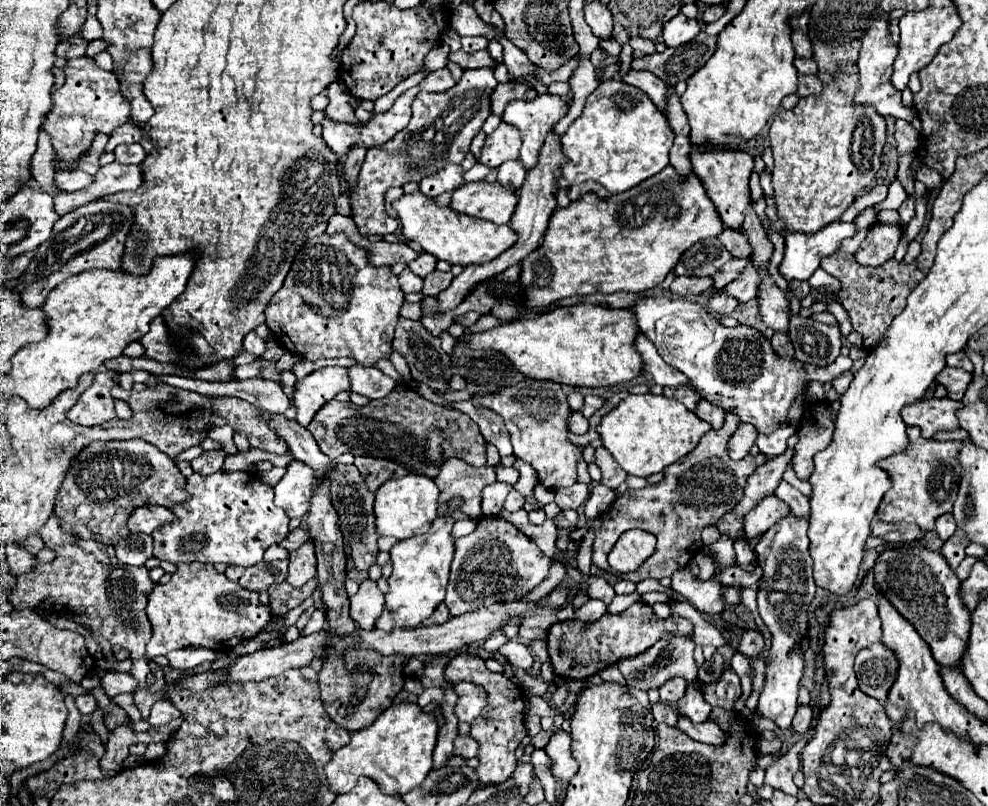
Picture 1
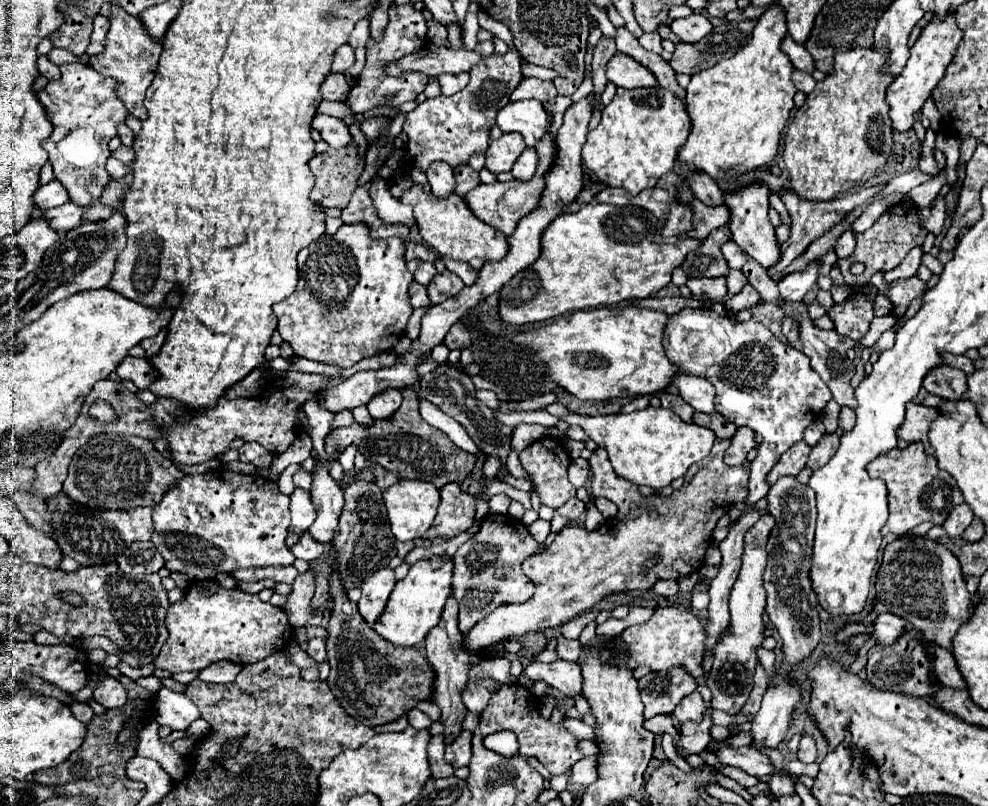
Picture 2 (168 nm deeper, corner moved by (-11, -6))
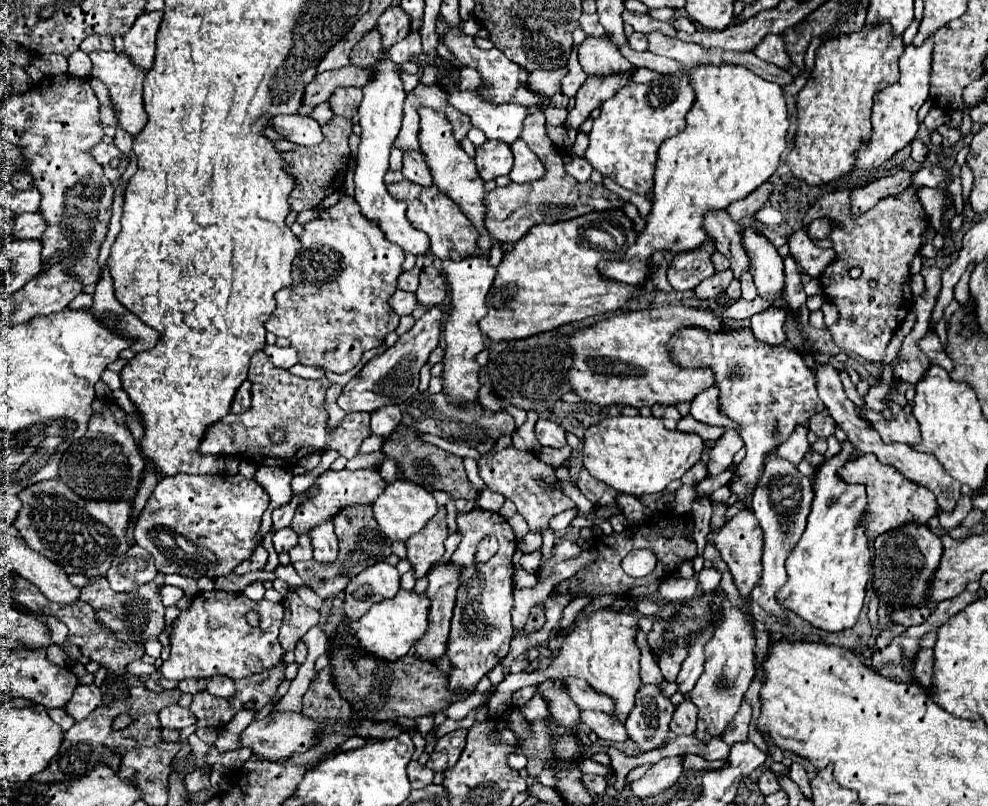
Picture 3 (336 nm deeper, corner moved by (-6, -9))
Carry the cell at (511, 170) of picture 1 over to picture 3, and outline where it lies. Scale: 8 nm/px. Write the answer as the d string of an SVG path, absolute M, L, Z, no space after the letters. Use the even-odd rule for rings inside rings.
M524 140L514 142L510 148L514 152L514 168L508 174L512 182L522 184L522 182L532 182L532 180L542 178L544 166L542 166L540 158L526 146Z

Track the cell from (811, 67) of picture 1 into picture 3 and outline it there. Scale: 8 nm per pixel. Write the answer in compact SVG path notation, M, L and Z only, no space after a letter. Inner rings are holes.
M768 34L768 36L756 46L754 54L756 54L758 58L766 60L766 62L772 62L772 64L780 66L780 68L792 68L792 66L794 66L792 60L790 60L790 56L788 56L788 52L786 52L786 42L784 42L784 38L778 36L778 34Z

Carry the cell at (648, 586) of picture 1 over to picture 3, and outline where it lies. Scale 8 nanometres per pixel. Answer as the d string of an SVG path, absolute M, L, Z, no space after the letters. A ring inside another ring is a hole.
M666 578L660 588L658 588L658 594L668 600L668 602L676 602L676 600L688 600L692 598L696 592L696 578L690 578L690 580L684 580L684 578Z

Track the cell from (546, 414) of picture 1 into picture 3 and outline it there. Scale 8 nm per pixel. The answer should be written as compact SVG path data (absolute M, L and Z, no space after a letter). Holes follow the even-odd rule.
M534 452L494 454L492 458L490 458L490 456L484 456L478 464L480 464L480 476L482 476L482 480L486 482L486 486L488 486L492 492L498 492L498 494L510 498L510 500L516 504L518 512L520 512L520 514L524 516L524 520L528 522L530 530L538 530L538 532L546 530L546 528L548 528L548 520L550 520L552 516L556 516L556 514L564 512L564 510L576 506L576 504L574 504L568 496L564 496L564 492L556 486L556 480L558 480L558 478L556 478L556 470L554 470L552 466L548 466L546 462L542 462Z

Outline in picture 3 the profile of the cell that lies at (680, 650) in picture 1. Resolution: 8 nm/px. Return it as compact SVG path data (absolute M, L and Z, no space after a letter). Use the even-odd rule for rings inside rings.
M660 684L642 686L638 690L636 708L626 720L626 730L632 740L638 742L642 750L652 750L664 744L668 738L668 724L674 714L674 704L670 696L662 692Z

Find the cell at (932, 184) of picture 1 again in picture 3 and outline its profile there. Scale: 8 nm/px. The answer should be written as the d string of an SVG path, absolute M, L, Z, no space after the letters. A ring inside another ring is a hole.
M912 140L912 158L914 158L914 162L924 164L926 156L928 156L928 146L920 140Z

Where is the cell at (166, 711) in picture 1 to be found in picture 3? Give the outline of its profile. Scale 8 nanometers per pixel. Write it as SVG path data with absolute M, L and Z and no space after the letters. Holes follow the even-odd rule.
M178 704L162 708L162 712L158 716L160 716L162 728L174 728L174 730L182 730L182 728L192 726L196 722L194 714L188 708L182 708Z

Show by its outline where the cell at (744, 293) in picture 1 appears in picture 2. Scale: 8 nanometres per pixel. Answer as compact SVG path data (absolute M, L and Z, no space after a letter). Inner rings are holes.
M885 183L875 185L875 187L869 187L869 189L867 189L867 187L859 187L859 189L855 189L855 191L849 191L849 193L841 195L839 199L831 199L831 201L813 201L813 203L807 203L807 201L801 199L799 195L785 191L783 203L785 203L789 215L791 215L791 221L793 221L793 225L791 225L791 237L789 237L789 241L785 241L785 243L781 245L781 259L779 259L779 263L773 265L767 273L771 275L771 273L783 271L783 269L785 269L795 257L799 257L815 239L819 239L821 235L825 235L831 227L835 227L837 223L841 223L851 211L855 211L855 209L861 207L861 205L865 205L867 199L871 199L871 197L877 195L877 193L881 193L883 189L885 189Z

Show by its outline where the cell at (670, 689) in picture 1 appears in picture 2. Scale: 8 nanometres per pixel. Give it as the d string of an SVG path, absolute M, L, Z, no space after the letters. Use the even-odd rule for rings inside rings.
M699 691L687 695L675 709L673 717L679 721L679 723L685 723L685 721L699 721L703 719L707 707L703 703L703 697L699 695Z

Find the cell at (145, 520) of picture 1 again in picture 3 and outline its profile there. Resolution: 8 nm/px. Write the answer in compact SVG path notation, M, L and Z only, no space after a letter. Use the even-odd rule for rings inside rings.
M44 480L28 486L18 494L22 510L14 522L20 536L40 554L58 562L66 574L106 576L110 560L124 554L134 544L132 504L128 502L94 502L78 498L62 480Z

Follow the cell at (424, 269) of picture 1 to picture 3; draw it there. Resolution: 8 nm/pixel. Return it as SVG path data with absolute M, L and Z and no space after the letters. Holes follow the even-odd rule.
M414 266L412 270L404 272L400 278L398 278L398 288L400 290L406 290L406 292L416 292L418 290L418 278L420 278L420 268Z

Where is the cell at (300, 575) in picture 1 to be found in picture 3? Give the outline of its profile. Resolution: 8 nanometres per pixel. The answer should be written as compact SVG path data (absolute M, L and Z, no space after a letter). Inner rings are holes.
M288 592L286 598L284 598L284 622L280 626L280 644L282 648L288 652L288 650L294 650L296 642L312 628L320 622L320 614L314 610L314 608L308 608L296 592Z

